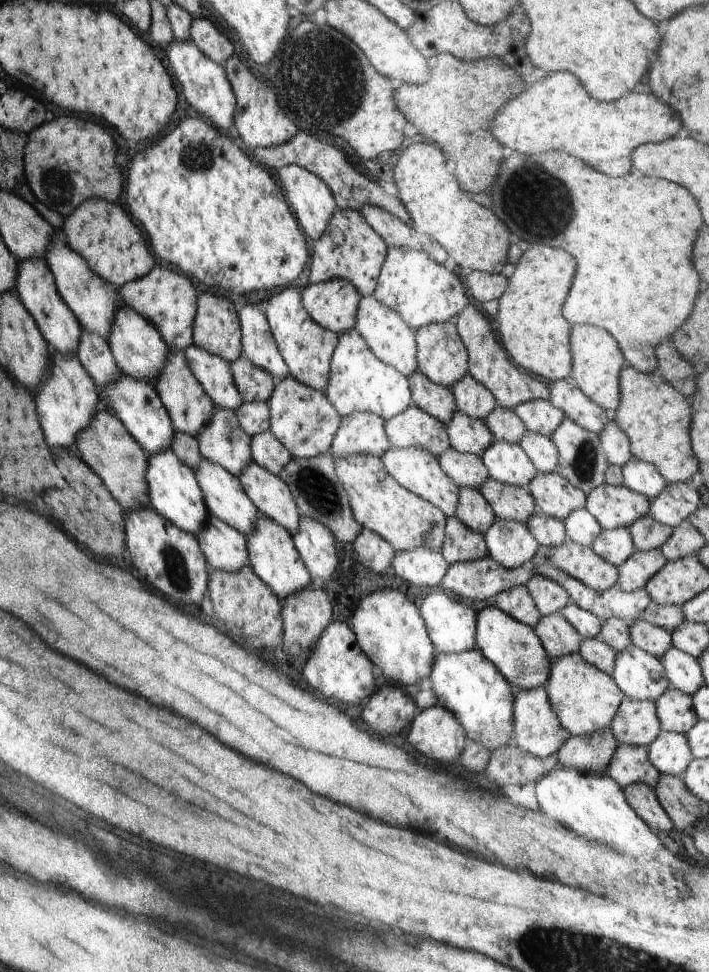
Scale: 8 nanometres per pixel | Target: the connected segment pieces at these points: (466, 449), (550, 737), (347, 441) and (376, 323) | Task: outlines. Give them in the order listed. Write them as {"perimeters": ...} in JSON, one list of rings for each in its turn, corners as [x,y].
{"perimeters":[[[[458,410],[447,424],[447,433],[449,443],[458,452],[479,457],[495,441],[495,436],[483,420],[471,419]]],[[[544,686],[518,692],[518,695],[513,698],[512,712],[512,742],[534,756],[544,758],[557,752],[571,737],[571,734],[560,724],[557,714],[552,710]]],[[[353,412],[341,417],[329,453],[334,458],[357,454],[381,458],[390,447],[383,418],[367,412]]],[[[374,295],[365,296],[360,299],[355,329],[366,341],[366,344],[378,360],[385,362],[388,366],[393,366],[406,376],[412,374],[417,369],[415,332],[395,310],[378,302]]]]}

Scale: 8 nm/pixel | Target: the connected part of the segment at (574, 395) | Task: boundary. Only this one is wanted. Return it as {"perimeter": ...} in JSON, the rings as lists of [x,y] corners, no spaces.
{"perimeter":[[[570,379],[552,381],[549,391],[549,401],[587,431],[598,435],[610,421],[611,414],[592,402]]]}

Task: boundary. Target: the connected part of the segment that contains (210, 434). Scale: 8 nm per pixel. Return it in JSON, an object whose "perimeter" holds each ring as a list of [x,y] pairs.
{"perimeter":[[[215,406],[211,418],[196,438],[201,455],[238,477],[253,460],[251,438],[239,425],[235,411]]]}

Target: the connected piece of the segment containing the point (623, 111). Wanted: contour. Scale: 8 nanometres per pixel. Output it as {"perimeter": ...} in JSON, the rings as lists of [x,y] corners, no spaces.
{"perimeter":[[[554,72],[526,88],[518,98],[510,100],[492,122],[492,134],[496,140],[512,150],[526,156],[562,150],[608,176],[630,174],[630,154],[636,146],[671,139],[680,128],[682,122],[678,120],[678,114],[654,94],[646,96],[634,92],[612,104],[598,102],[570,72]]]}

